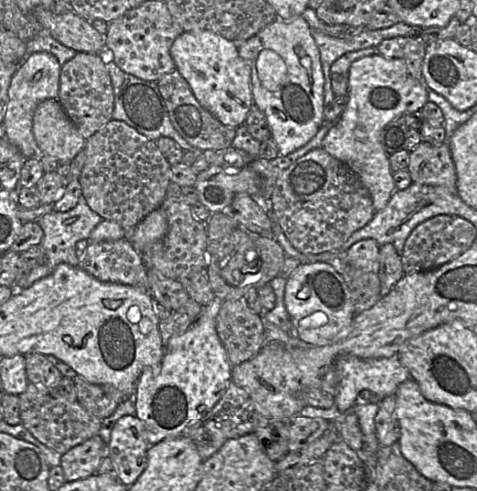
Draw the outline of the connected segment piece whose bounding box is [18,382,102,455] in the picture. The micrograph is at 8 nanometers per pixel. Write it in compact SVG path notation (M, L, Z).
M28 384L19 396L21 424L42 444L64 454L73 447L99 434L102 419L90 414L76 401L68 401L57 388Z

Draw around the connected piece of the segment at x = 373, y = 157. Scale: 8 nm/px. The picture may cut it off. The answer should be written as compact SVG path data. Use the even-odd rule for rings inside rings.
M374 54L355 60L349 68L346 106L330 126L321 147L356 174L368 190L375 211L382 210L396 190L389 155L382 145L382 131L395 117L421 110L429 101L427 88L409 73L403 59Z

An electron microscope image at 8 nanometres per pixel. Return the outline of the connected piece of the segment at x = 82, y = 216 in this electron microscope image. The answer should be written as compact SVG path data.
M81 195L77 205L66 212L52 211L38 220L38 224L44 232L41 246L47 255L47 263L44 265L36 265L26 278L24 288L30 287L37 280L49 276L53 273L56 266L60 263L67 263L70 266L77 267L80 260L76 255L76 244L80 240L88 239L92 230L103 219L95 213L87 204L85 198Z

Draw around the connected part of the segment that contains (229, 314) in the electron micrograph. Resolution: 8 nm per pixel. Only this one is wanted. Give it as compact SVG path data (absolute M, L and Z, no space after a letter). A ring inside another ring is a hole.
M245 298L222 302L216 332L232 366L251 359L265 345L262 316L249 308Z

